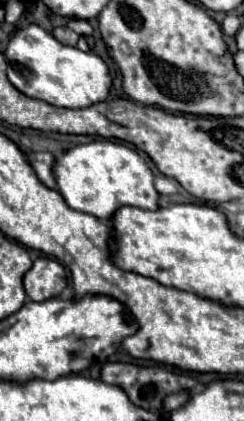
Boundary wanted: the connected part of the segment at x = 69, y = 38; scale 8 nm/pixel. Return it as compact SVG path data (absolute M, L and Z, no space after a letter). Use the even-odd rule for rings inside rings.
M59 26L53 30L53 36L61 42L61 44L67 44L67 46L75 46L77 40L79 40L79 34L75 34L71 28L67 26Z

